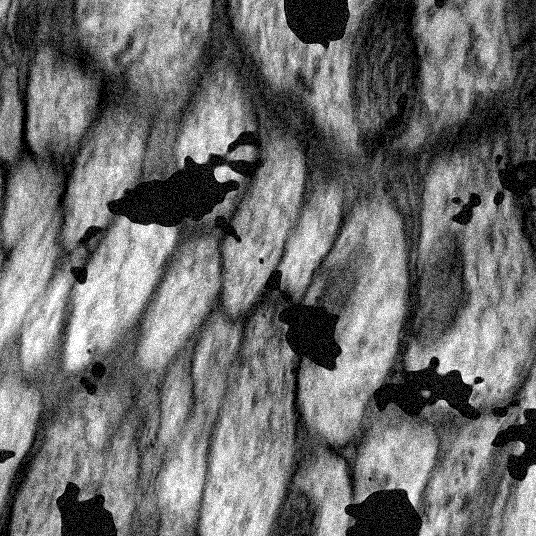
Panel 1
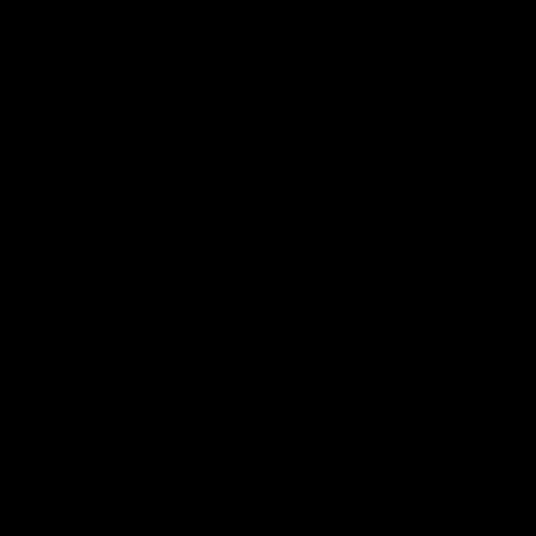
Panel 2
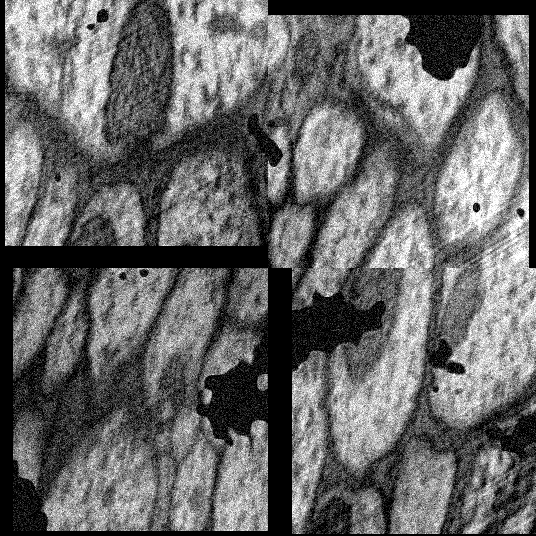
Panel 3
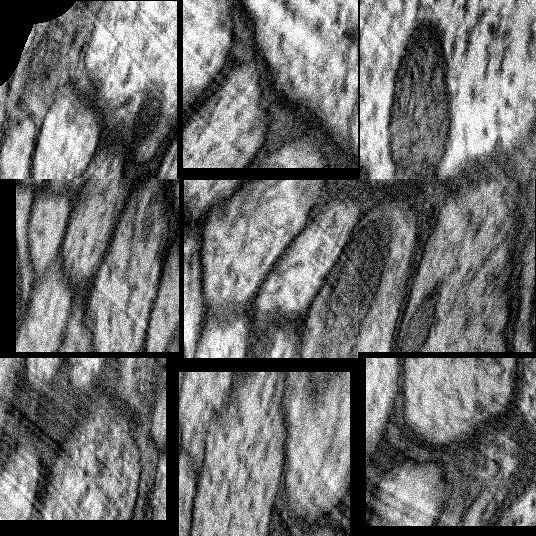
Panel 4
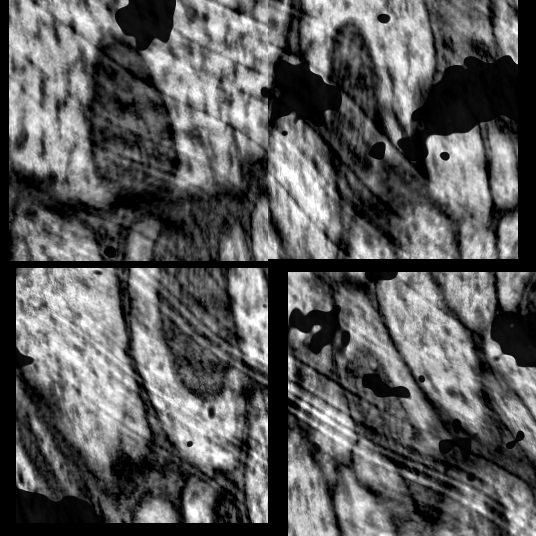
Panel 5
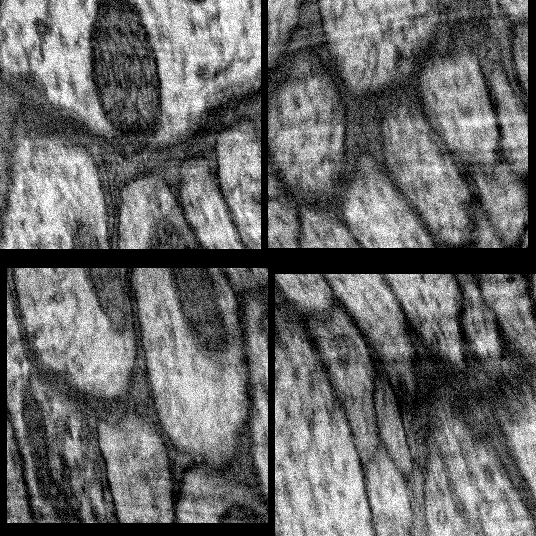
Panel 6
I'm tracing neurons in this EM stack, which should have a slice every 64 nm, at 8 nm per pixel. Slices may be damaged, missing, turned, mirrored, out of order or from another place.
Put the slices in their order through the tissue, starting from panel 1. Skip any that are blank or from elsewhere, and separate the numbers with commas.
1, 6, 3, 4, 5

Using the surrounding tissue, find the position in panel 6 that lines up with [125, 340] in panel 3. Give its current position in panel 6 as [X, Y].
[428, 335]

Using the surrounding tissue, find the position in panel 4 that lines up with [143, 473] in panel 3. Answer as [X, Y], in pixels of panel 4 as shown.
[127, 448]

